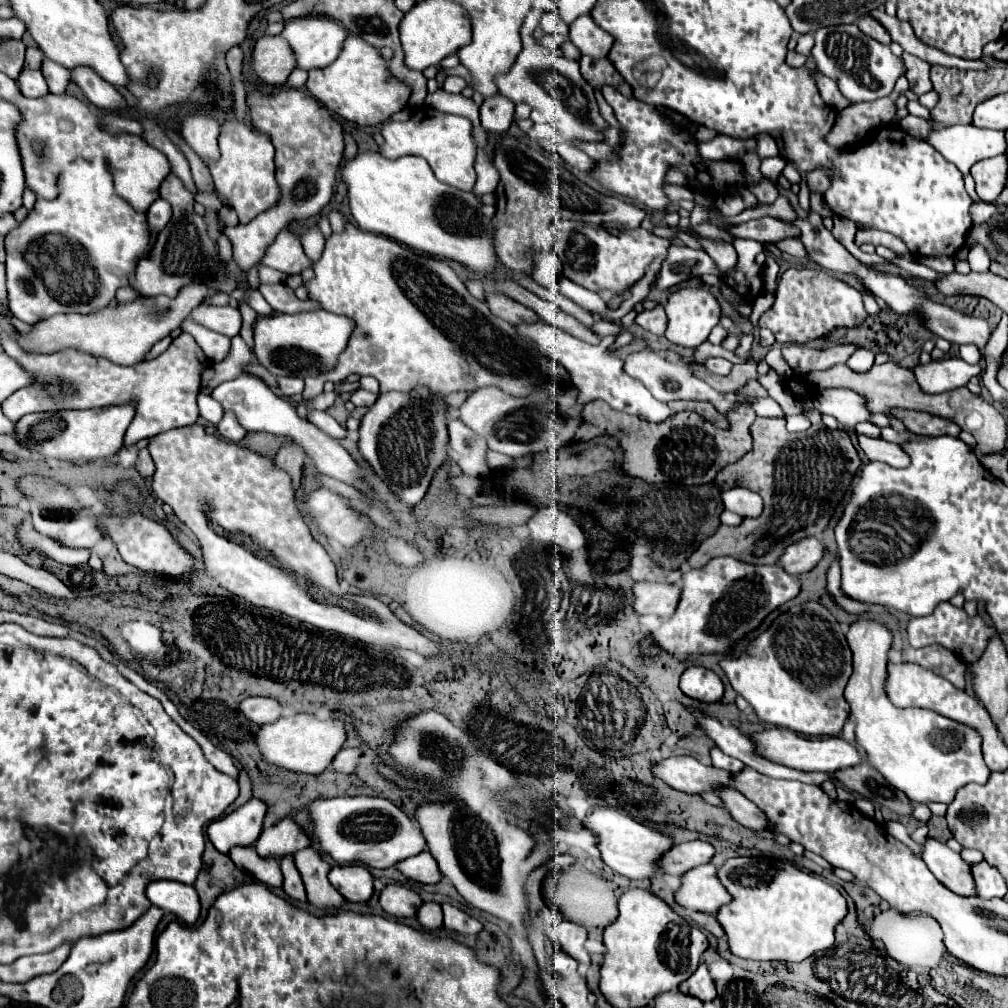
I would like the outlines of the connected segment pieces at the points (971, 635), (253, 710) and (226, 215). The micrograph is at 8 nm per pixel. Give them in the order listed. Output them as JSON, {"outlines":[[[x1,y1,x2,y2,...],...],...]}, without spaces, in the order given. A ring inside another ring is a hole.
{"outlines":[[[943,602,943,604,939,604,935,608,935,612,931,616,911,618,911,622,907,626,907,634,909,634,909,644,913,648,923,648,923,646,939,642,945,648,949,648,951,652,955,652,957,656,961,656,963,662,973,662,985,650,987,638,993,636,993,634,997,634,997,630,991,624,985,624,979,616,969,618,965,614,965,610,959,610,959,608,951,606,949,602]],[[251,696,241,702,239,710,255,724,269,724,269,722,275,722,281,718,283,704,279,704,279,700,275,700,275,698]],[[223,206,219,212,219,217,225,222,225,226,237,226,239,224,239,218,235,210,229,206]]]}

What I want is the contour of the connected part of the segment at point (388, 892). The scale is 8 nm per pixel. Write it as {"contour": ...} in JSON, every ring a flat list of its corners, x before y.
{"contour":[[387,884,381,890,379,896,379,904,381,908,397,918,411,918,417,914,417,908,423,904,423,900,419,898,417,892,399,886,399,884]]}

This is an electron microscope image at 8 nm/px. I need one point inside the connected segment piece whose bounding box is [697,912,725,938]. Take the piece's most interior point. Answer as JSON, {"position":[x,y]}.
{"position":[709,923]}

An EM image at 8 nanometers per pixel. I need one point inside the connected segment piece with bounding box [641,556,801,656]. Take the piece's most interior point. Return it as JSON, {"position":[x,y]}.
{"position":[721,602]}

